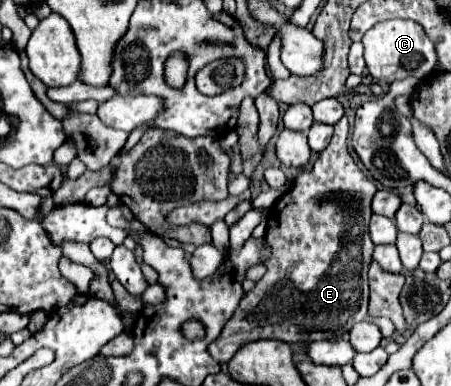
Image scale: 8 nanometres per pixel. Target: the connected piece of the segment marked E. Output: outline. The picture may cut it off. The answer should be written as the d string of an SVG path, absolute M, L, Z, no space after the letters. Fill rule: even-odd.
M343 117L337 125L333 125L333 137L331 137L331 143L325 147L325 151L319 153L319 157L315 159L313 163L313 169L311 173L299 173L293 181L293 187L289 187L287 193L283 193L275 205L269 209L267 213L267 231L265 231L265 241L267 241L267 247L269 247L269 257L263 261L265 265L265 275L255 281L255 287L251 291L247 291L243 295L243 299L239 301L239 307L235 309L235 313L231 315L231 319L225 323L221 335L215 339L215 353L213 359L217 359L219 363L229 363L231 355L245 343L251 343L255 339L279 339L279 341L285 341L285 343L297 343L297 341L323 341L323 339L337 339L345 333L349 333L349 329L353 327L353 323L359 323L359 321L365 321L367 319L367 299L369 299L369 285L367 285L367 269L369 269L369 263L371 263L371 253L373 253L373 243L369 239L369 219L371 219L371 199L377 191L375 183L361 171L359 163L353 159L353 155L349 153L347 149L347 135L349 135L349 123L347 123L347 117ZM321 195L349 195L349 197L357 197L357 203L351 203L349 207L345 207L343 203L333 203L333 201L321 201Z

